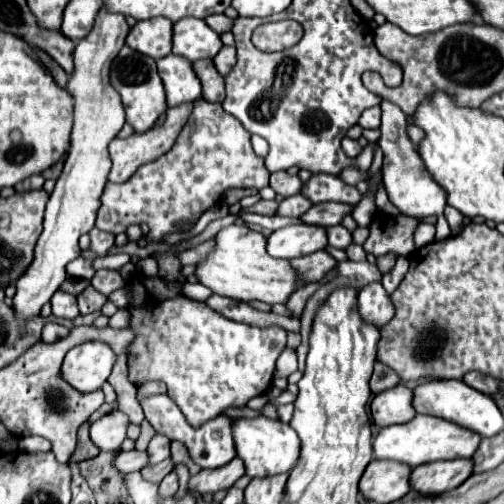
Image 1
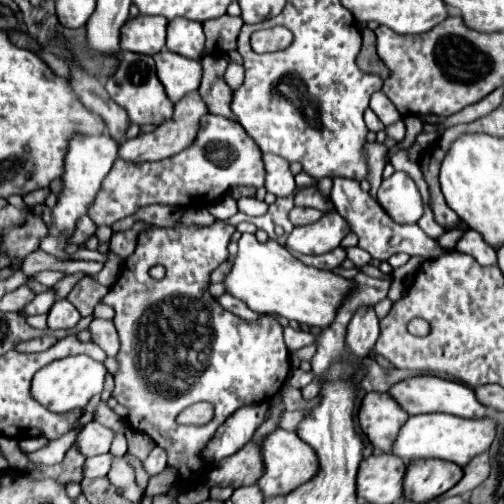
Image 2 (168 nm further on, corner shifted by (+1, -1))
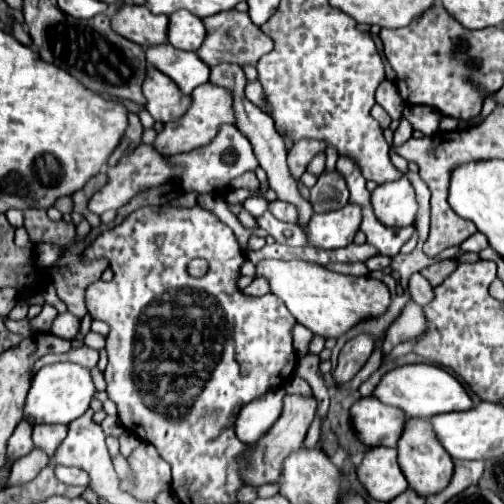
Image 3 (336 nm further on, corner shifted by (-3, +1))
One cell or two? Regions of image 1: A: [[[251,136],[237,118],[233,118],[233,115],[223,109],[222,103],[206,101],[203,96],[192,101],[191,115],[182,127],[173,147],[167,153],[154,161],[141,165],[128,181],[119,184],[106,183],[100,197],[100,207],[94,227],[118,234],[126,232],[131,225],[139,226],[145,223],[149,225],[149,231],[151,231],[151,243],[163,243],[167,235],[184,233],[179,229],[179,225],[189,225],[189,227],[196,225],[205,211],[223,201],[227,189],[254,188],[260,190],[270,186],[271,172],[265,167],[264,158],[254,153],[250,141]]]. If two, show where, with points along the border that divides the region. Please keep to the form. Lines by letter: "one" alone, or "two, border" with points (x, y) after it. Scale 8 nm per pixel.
A: one

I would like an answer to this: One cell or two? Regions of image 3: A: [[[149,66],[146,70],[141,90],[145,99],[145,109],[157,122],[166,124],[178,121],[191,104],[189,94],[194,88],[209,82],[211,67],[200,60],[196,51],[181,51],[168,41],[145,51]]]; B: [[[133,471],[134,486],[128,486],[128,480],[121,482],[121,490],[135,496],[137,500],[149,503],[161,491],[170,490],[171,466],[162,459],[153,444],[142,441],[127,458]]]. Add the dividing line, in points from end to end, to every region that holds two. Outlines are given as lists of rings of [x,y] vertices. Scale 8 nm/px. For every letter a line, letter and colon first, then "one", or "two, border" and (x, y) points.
A: two, border (149, 65), (151, 64), (165, 73), (180, 91), (188, 96)
B: one

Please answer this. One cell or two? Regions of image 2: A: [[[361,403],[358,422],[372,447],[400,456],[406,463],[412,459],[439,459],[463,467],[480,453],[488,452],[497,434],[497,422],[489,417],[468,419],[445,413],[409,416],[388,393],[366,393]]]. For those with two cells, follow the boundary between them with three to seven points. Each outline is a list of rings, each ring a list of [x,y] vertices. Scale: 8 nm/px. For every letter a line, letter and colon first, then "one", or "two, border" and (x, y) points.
A: two, border (409, 416), (396, 433), (396, 437), (392, 442), (391, 452)

